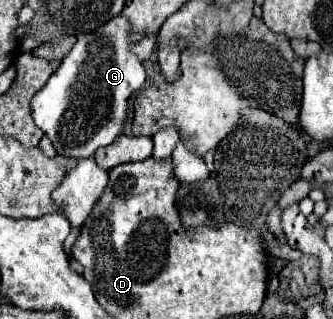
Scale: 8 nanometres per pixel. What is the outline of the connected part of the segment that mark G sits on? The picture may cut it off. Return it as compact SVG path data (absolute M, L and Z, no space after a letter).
M116 16L92 34L78 36L72 52L50 76L46 86L30 102L32 120L52 140L58 154L70 158L90 158L102 146L112 144L122 134L128 114L128 98L144 86L146 72L132 54L130 24Z

